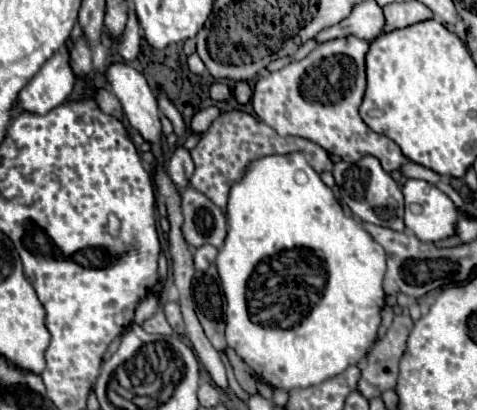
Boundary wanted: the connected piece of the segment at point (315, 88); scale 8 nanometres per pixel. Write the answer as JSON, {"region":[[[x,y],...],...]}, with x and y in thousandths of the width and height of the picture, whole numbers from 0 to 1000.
{"region":[[[744,88],[702,93],[665,112],[631,151],[610,151],[597,166],[543,190],[526,239],[535,278],[577,312],[581,327],[644,337],[723,395],[748,395],[757,380],[778,376],[795,385],[803,415],[832,415],[853,395],[836,356],[811,332],[782,322],[753,283],[765,229],[769,127],[774,102],[765,98]]]}

